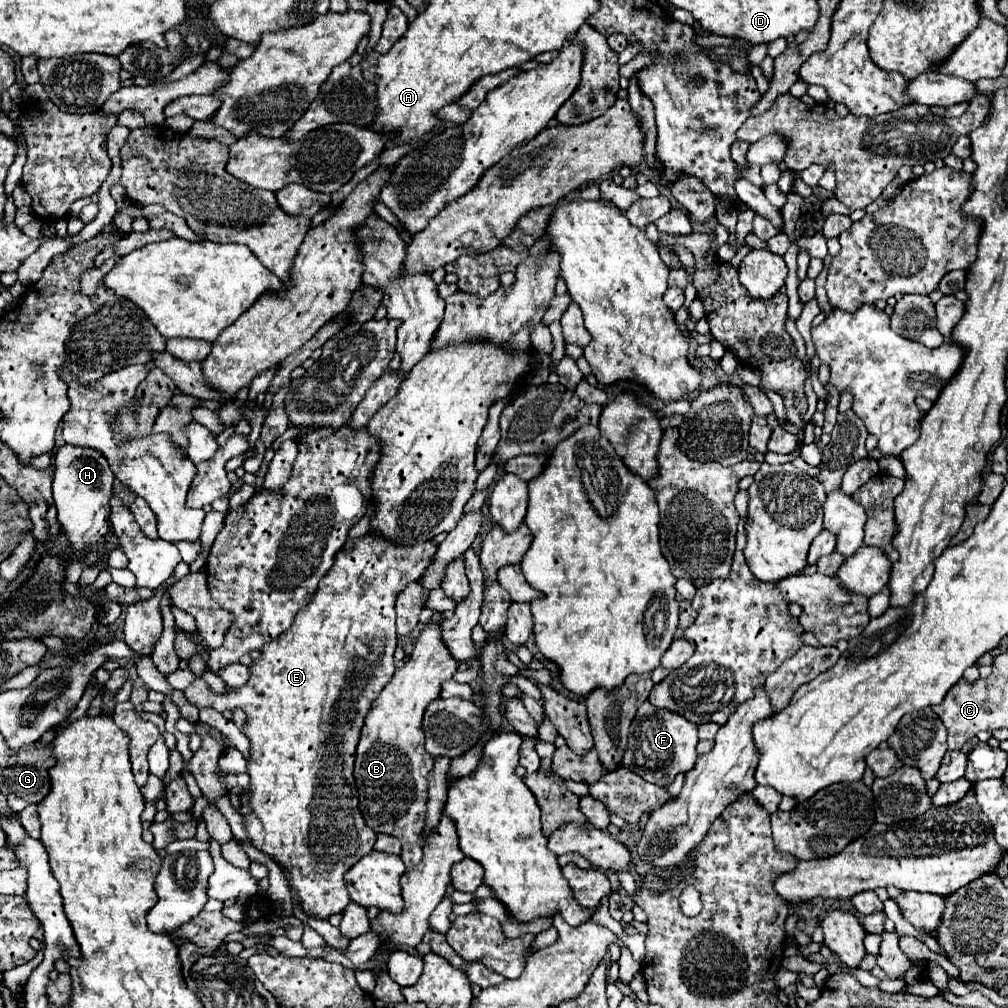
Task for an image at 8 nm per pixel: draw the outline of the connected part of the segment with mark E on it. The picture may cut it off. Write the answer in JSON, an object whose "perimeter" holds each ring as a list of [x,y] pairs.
{"perimeter":[[[363,535],[351,551],[341,551],[335,557],[331,571],[321,579],[311,603],[299,611],[295,623],[279,639],[261,649],[261,659],[251,661],[251,675],[243,687],[215,693],[197,677],[183,691],[187,701],[198,709],[211,707],[222,713],[241,707],[247,713],[241,729],[251,743],[247,757],[251,813],[243,815],[247,839],[255,849],[287,869],[289,887],[297,893],[307,917],[329,919],[347,907],[351,899],[343,875],[375,845],[377,835],[363,823],[357,805],[359,799],[353,779],[355,745],[373,699],[377,699],[395,673],[395,599],[407,583],[423,577],[435,553],[437,543],[433,541],[401,547],[383,539],[383,535]]]}

